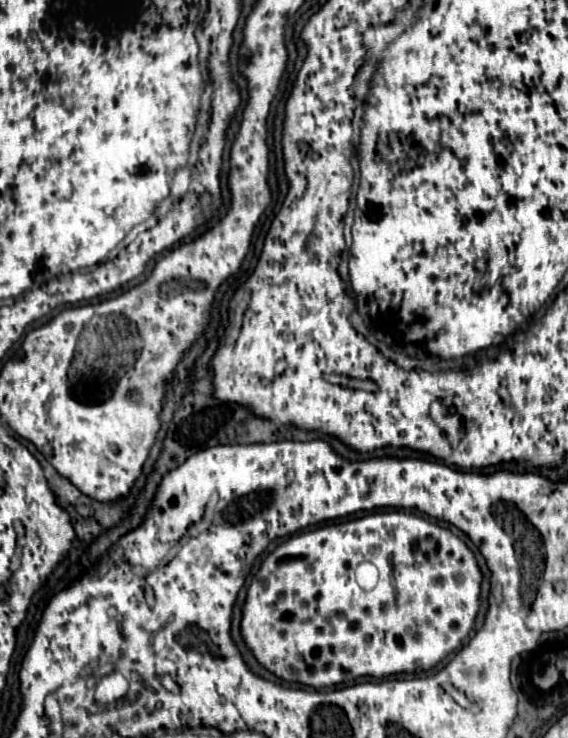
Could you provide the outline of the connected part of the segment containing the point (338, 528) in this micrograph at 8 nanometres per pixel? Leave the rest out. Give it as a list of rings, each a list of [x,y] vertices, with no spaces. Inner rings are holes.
[[[404,510],[373,512],[360,517],[360,519],[334,523],[334,525],[324,525],[324,527],[318,527],[314,531],[300,533],[300,535],[288,539],[286,543],[278,545],[268,555],[268,559],[262,563],[260,571],[252,579],[252,585],[248,589],[248,599],[246,599],[244,609],[242,609],[242,635],[244,635],[246,645],[254,653],[254,657],[266,669],[270,669],[276,677],[280,677],[284,681],[292,681],[292,683],[298,681],[298,683],[310,685],[314,689],[338,685],[338,683],[352,681],[352,679],[358,679],[358,677],[390,677],[390,675],[396,675],[396,673],[428,671],[438,661],[442,661],[450,651],[454,651],[460,645],[460,641],[470,633],[474,617],[480,609],[480,583],[482,583],[482,573],[478,569],[476,557],[448,529],[442,529],[442,526],[438,523]],[[362,561],[370,561],[380,571],[380,581],[372,591],[364,591],[356,583],[354,571]]]

